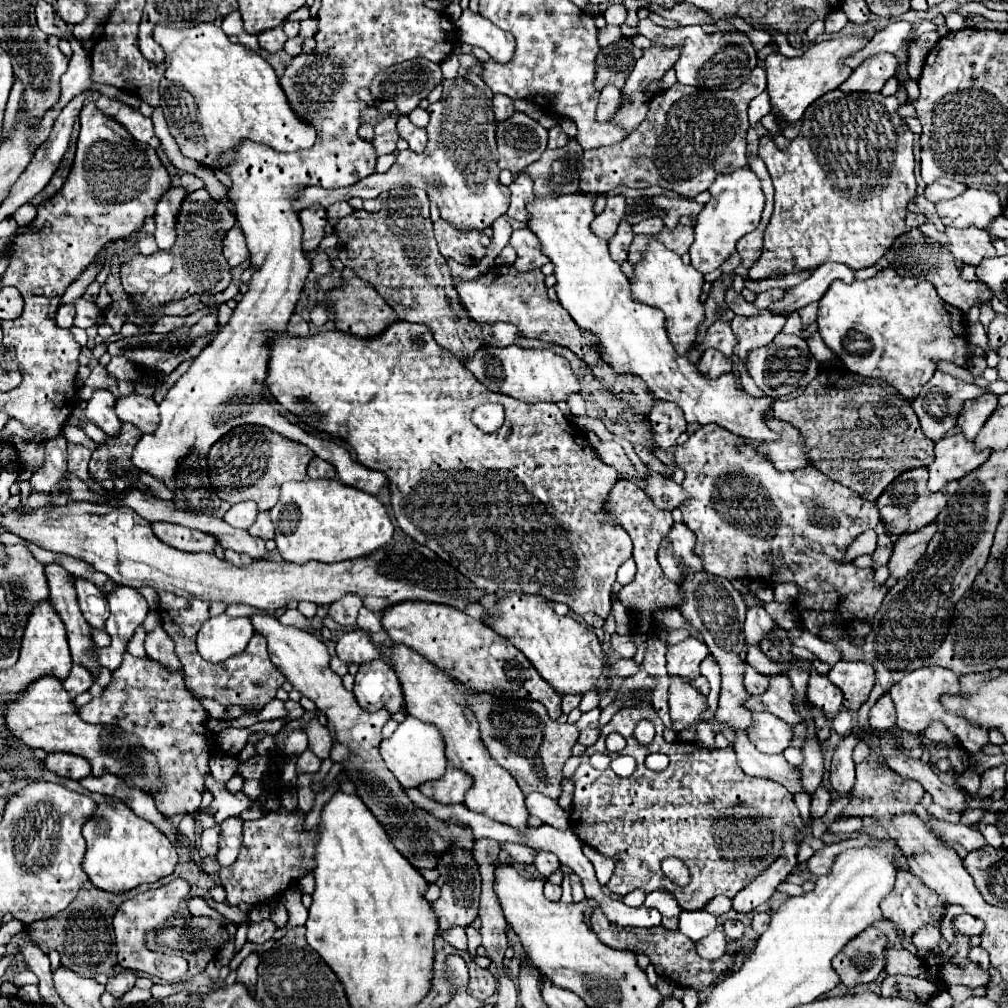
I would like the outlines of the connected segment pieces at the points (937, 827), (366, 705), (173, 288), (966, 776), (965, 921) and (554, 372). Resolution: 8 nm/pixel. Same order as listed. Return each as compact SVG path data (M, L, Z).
M931 815L929 821L927 821L927 827L929 827L929 831L939 831L937 839L941 843L959 843L967 851L975 851L975 849L981 849L981 847L987 845L983 835L979 831L973 831L967 825L949 823L945 819L939 819L939 817Z
M381 659L363 663L355 675L353 695L357 703L367 711L387 709L397 713L403 705L403 693L397 673Z
M183 199L177 215L177 241L169 251L151 255L135 253L129 261L121 263L121 283L125 293L139 305L139 313L131 315L131 323L149 329L155 321L145 321L145 315L167 301L187 297L191 293L219 293L229 287L233 275L223 257L223 237L235 225L235 215L223 201L191 201Z
M967 769L967 771L965 771L957 781L959 781L959 785L961 785L961 787L965 787L971 795L977 795L977 793L979 793L981 779L979 779L979 775L977 775L977 773L973 773L973 771L969 771L969 769Z
M967 913L955 915L953 917L953 927L959 933L965 933L965 935L979 935L983 931L983 923L979 919L975 919L973 915L967 915Z
M483 345L483 349L477 349L473 357L467 357L465 367L487 389L529 403L537 403L537 401L557 403L557 401L565 401L571 393L579 391L579 381L573 375L569 361L549 349L525 349L519 345L507 345L507 347Z

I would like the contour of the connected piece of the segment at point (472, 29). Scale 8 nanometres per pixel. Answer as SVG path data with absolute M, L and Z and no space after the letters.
M465 9L463 15L455 21L455 29L463 43L483 47L501 65L507 65L515 53L515 41L509 31L499 29L497 25L477 13L471 13L469 9Z

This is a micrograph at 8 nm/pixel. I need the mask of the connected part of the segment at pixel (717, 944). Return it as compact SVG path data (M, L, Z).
M715 929L713 933L709 933L707 937L703 937L701 941L695 941L695 949L697 953L703 957L703 959L719 959L723 953L725 953L725 935L723 931Z

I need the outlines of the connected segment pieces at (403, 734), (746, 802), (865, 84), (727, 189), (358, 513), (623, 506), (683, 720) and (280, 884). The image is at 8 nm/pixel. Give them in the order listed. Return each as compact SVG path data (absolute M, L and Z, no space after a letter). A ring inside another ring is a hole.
M411 715L405 717L405 721L389 739L381 741L381 757L403 787L419 787L425 781L439 779L447 767L447 759L443 753L443 737L439 729L421 723Z
M649 701L619 709L613 715L613 719L603 727L599 741L595 745L587 747L585 753L581 755L581 763L571 779L575 785L573 809L569 811L571 831L583 843L591 845L599 853L617 859L615 871L607 883L607 889L617 895L627 895L633 889L643 889L645 893L655 891L655 889L665 889L675 895L681 909L697 911L697 909L703 909L709 903L709 899L713 899L715 895L727 895L733 899L737 891L747 887L755 879L755 875L759 875L767 865L771 865L777 859L777 855L781 853L779 829L783 827L783 823L795 823L799 829L797 839L801 841L801 837L803 837L803 823L801 823L799 811L793 803L793 795L781 783L769 781L765 777L745 775L741 771L741 767L737 765L733 747L705 749L697 743L665 741L663 723L655 715L655 709L653 709L653 705L649 705ZM641 717L647 717L655 725L655 739L647 747L639 745L633 739L633 727ZM611 731L617 731L627 739L627 745L621 753L611 753L605 747L605 737ZM595 751L601 751L601 753L609 755L611 759L617 759L619 755L631 755L637 761L637 769L631 777L619 777L611 769L597 771L589 765L589 755ZM649 753L665 753L667 757L671 757L669 767L661 773L649 771L645 767L645 757ZM665 857L677 857L687 865L691 879L685 887L677 885L661 871L661 861Z
M877 53L863 61L851 77L839 87L843 91L881 91L883 85L899 73L899 59L891 53Z
M743 165L741 169L733 169L729 173L719 173L709 187L711 199L705 203L703 211L697 217L695 223L695 241L689 249L691 265L701 271L709 273L717 269L729 255L735 253L735 243L745 235L757 229L763 207L765 207L765 195L761 189L761 179L755 175L755 171L749 165Z
M303 479L281 485L277 505L269 511L275 525L275 543L285 561L335 563L365 557L393 537L387 507L369 493L343 485L337 479Z
M619 479L615 483L615 487L609 491L609 497L605 499L605 511L613 517L613 521L617 521L631 537L633 543L632 557L637 563L637 575L635 579L625 585L619 591L619 601L625 605L625 609L629 613L635 613L635 621L637 621L637 629L641 633L651 633L655 629L655 611L657 609L669 609L669 607L679 607L683 603L683 589L679 583L669 581L663 575L663 569L657 561L657 549L659 543L669 535L669 531L673 529L673 517L669 511L659 511L653 509L653 503L649 501L649 497L631 481Z
M669 675L669 715L673 723L679 725L679 731L697 723L705 707L707 699L693 689L689 681Z
M281 809L279 813L267 813L259 821L245 821L243 823L243 845L241 845L237 861L231 867L221 867L219 871L221 885L227 891L227 903L237 905L245 901L245 903L257 905L269 899L271 895L285 891L293 881L301 879L303 873L313 869L313 845L315 845L315 829L311 831L311 835L303 833L303 815L299 811L291 815L285 809Z

